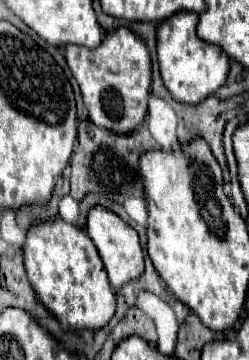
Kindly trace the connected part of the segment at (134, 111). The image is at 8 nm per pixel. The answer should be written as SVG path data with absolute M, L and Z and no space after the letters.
M117 28L105 36L99 48L85 48L85 46L67 46L67 64L81 88L85 108L89 110L89 120L99 126L107 128L115 134L129 134L133 132L147 114L147 98L149 98L149 88L151 88L151 58L145 42L135 36L129 28Z

